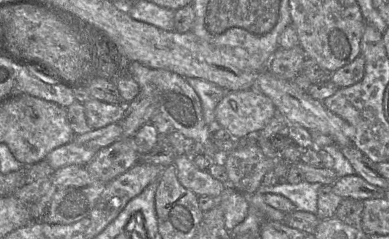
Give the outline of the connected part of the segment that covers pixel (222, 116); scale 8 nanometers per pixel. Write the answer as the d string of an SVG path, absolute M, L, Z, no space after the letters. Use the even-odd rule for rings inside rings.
M256 89L229 91L215 108L215 121L234 138L256 137L276 113L270 98Z

